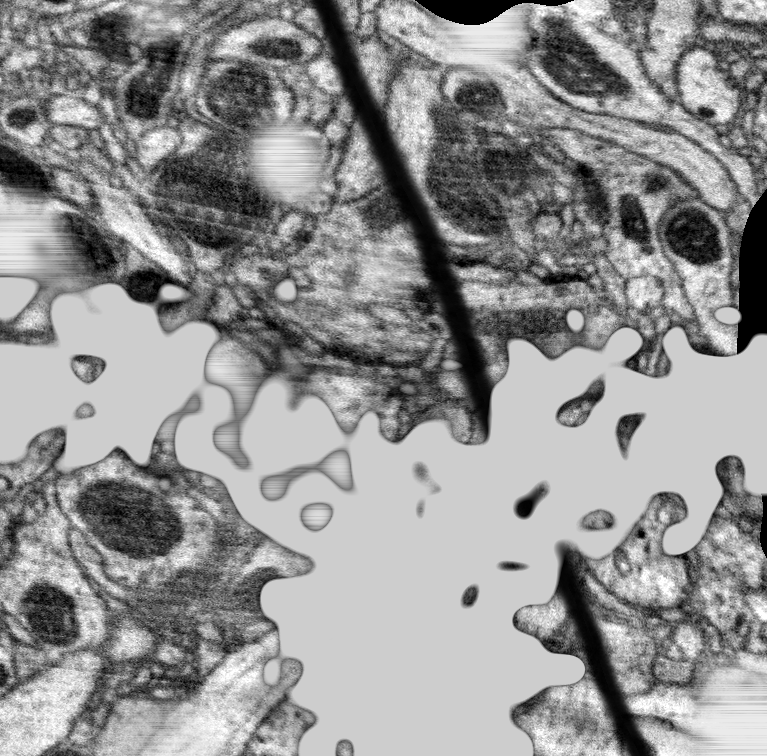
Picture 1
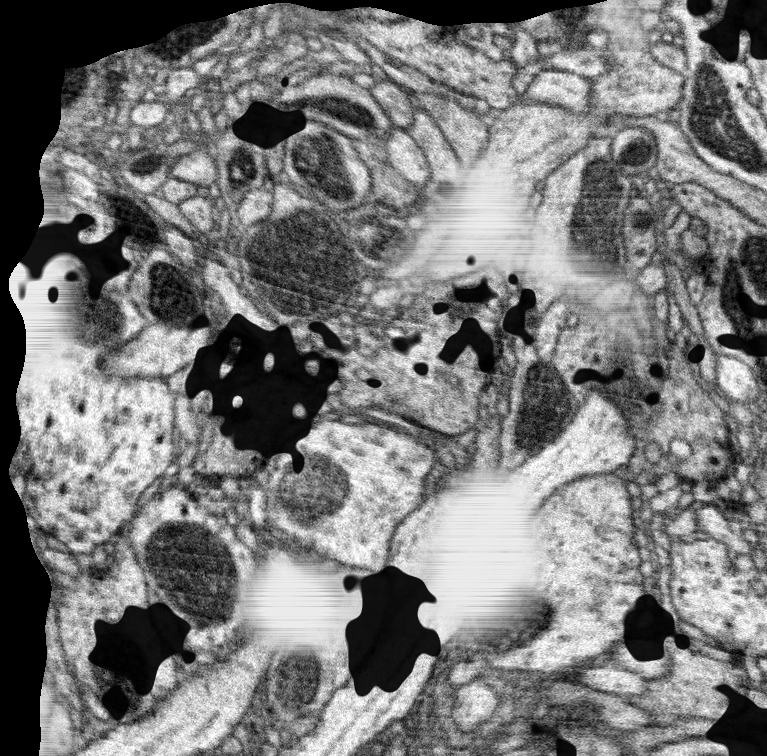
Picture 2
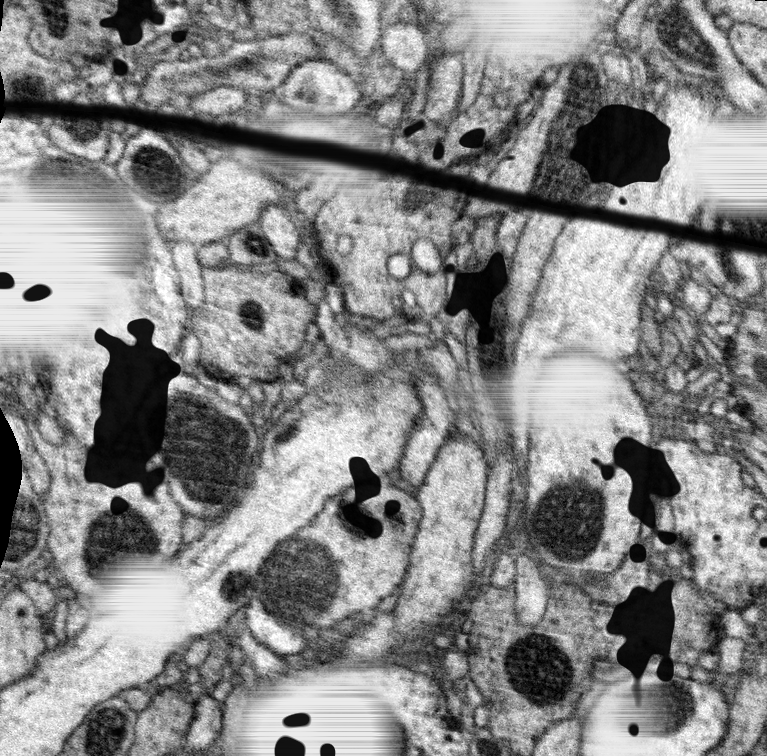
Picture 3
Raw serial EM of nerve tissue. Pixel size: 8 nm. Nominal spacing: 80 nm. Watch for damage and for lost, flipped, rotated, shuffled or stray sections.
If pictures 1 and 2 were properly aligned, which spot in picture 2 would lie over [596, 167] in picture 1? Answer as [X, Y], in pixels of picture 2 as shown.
[711, 224]

